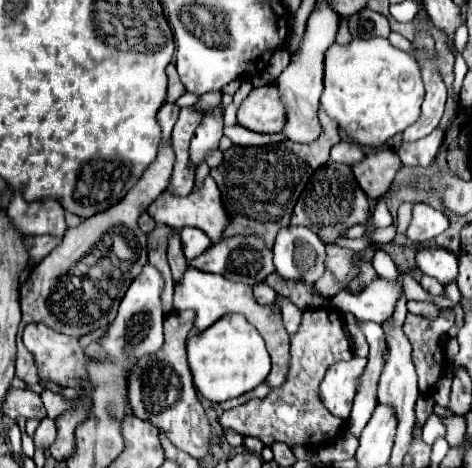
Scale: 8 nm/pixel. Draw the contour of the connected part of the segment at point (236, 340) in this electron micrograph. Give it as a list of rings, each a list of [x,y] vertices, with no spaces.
[[[244,315],[220,317],[206,331],[192,335],[186,351],[196,389],[202,393],[202,397],[214,403],[222,403],[256,389],[268,377],[272,367],[262,335],[256,331],[254,325],[246,321]]]

